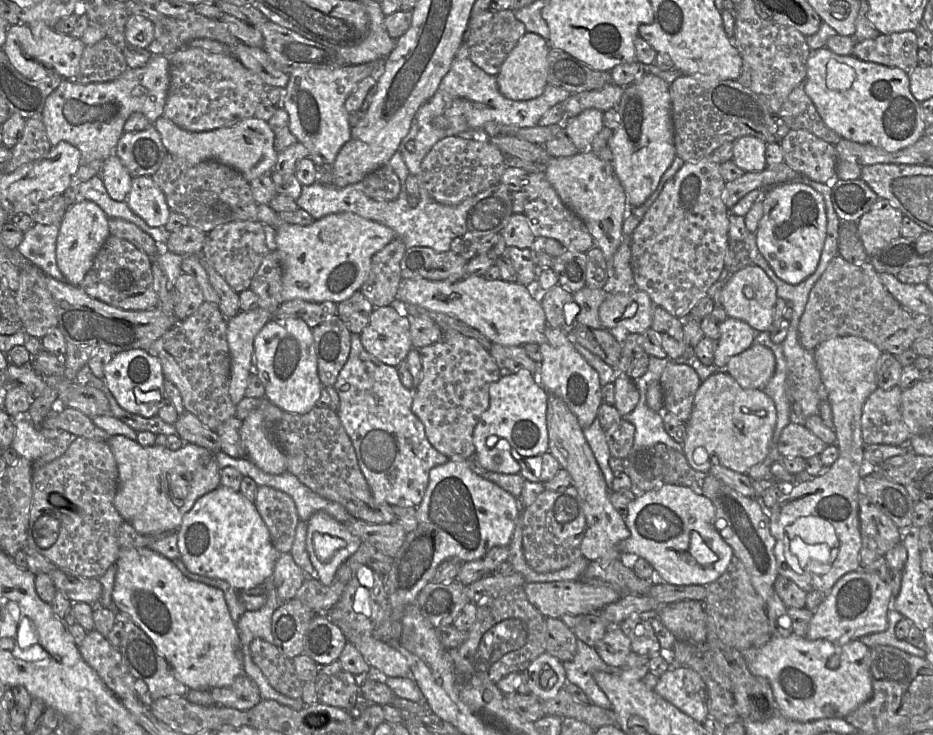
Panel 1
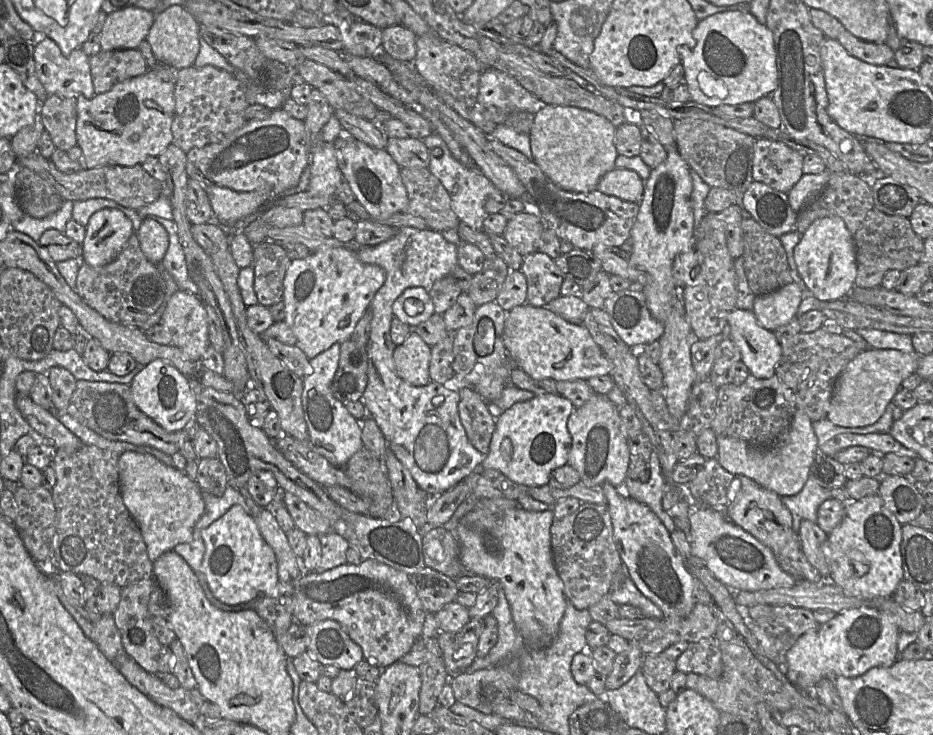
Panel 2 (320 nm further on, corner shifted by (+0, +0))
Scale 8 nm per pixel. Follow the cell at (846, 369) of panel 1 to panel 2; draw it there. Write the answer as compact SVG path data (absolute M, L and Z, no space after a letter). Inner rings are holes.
M878 494L846 503L844 518L828 534L823 544L823 552L830 567L829 579L824 580L831 581L848 596L863 599L892 598L898 584L904 580L901 541L902 524L884 506Z

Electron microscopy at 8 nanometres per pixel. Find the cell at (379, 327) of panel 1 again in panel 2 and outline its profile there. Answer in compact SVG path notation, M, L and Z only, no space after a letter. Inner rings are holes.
M412 329L405 341L393 353L398 375L414 386L425 386L432 380L429 375L431 346Z

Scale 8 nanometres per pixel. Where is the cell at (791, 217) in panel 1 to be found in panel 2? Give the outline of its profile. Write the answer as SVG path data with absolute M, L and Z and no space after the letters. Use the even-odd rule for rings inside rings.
M839 217L815 220L796 245L794 260L808 290L819 300L836 301L846 298L854 287L857 263L853 235Z

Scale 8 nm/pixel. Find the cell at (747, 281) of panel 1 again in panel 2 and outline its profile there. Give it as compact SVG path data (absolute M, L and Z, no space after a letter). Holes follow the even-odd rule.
M792 282L767 295L756 296L752 311L762 327L776 331L796 318L802 299L802 290Z

